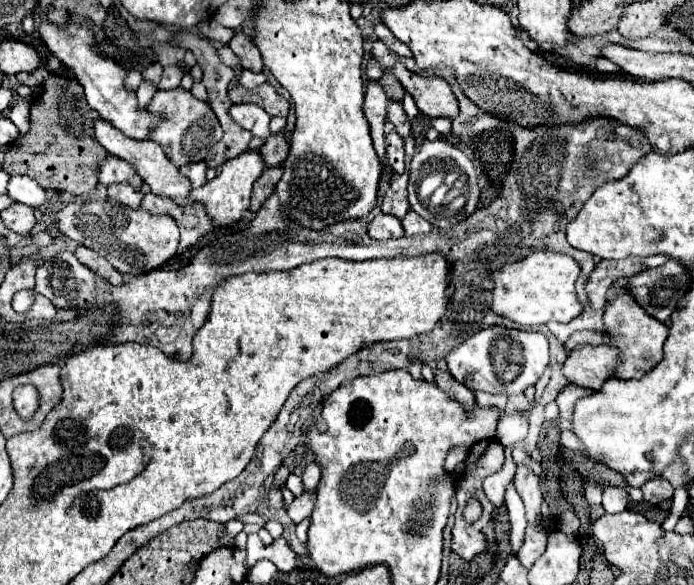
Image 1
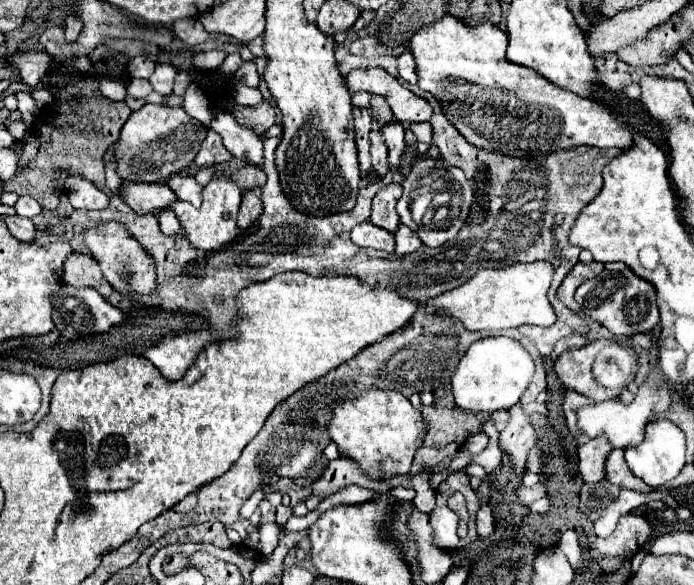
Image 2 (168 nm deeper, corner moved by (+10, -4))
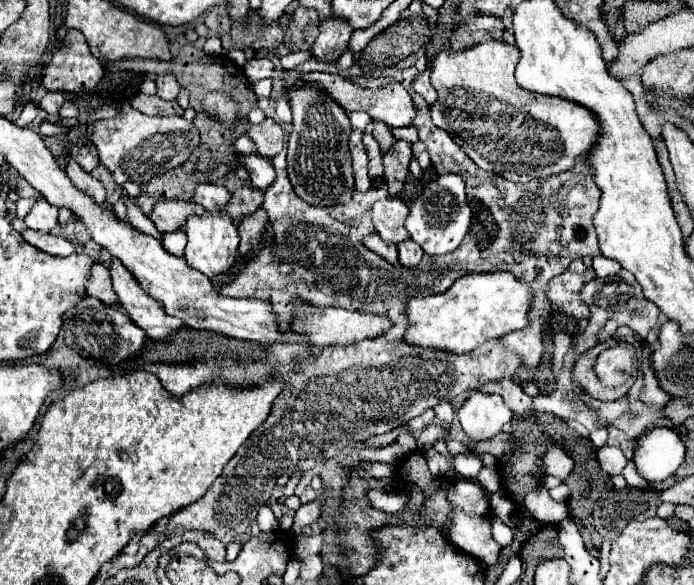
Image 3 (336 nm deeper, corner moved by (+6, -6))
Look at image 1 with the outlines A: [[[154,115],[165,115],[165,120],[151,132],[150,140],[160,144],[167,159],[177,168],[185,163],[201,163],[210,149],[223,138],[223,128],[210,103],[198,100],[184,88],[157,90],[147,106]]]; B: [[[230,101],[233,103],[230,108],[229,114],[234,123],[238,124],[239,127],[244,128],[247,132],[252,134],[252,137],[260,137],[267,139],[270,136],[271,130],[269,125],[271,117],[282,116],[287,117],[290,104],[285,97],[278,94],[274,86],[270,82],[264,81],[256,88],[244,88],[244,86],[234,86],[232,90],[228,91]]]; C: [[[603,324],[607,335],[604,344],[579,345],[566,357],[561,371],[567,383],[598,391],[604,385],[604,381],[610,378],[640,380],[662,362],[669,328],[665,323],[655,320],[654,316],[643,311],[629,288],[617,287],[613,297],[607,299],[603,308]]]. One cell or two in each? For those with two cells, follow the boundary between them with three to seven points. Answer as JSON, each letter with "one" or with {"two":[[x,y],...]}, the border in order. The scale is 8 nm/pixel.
{"A":"one","B":{"two":[[233,104],[240,102],[253,103],[271,116]]},"C":{"two":[[605,342],[617,350],[616,363],[612,373],[613,377]]}}

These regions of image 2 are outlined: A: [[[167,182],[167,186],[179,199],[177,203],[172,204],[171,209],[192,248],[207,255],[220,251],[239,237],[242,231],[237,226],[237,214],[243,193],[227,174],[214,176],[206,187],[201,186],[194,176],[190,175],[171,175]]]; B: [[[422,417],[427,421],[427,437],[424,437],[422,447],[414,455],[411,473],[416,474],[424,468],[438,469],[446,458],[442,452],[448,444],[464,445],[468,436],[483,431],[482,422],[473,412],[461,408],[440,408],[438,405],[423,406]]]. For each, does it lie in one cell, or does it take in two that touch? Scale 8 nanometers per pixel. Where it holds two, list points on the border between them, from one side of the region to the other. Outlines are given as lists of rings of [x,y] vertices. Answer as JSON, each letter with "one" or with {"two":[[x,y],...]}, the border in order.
{"A":{"two":[[203,187],[201,191],[202,200],[198,207],[187,201],[179,200]]},"B":"one"}

